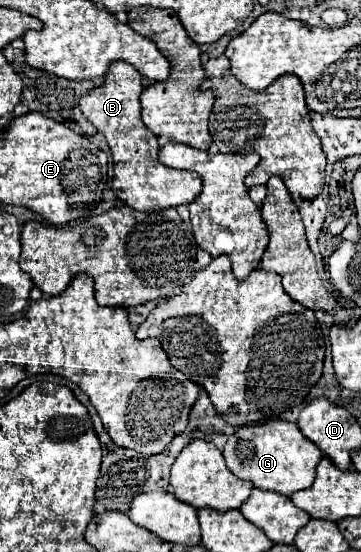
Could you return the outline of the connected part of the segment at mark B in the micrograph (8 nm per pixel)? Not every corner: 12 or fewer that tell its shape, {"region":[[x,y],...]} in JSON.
{"region":[[113,62],[79,100],[109,142],[113,192],[139,212],[191,204],[197,172],[159,162],[141,74]]}

